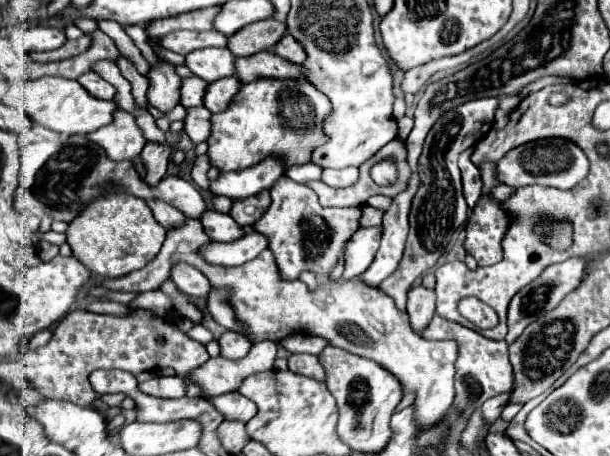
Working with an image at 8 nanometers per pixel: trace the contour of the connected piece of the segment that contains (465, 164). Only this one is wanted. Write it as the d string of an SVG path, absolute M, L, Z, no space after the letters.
M474 147L466 149L460 155L460 171L462 171L462 185L464 185L464 199L468 207L472 209L482 193L482 179L480 179L480 169L472 163L472 153Z

